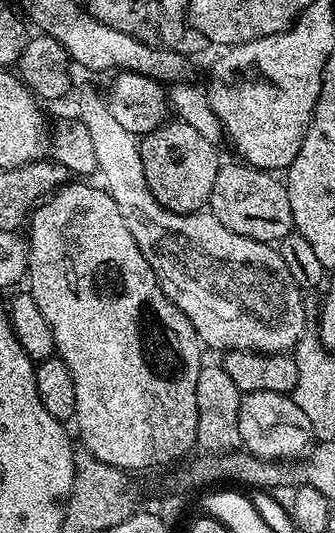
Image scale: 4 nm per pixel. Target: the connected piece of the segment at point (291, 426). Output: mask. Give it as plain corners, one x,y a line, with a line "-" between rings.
248,392
240,402
240,438
242,448
259,460
294,462
311,447
315,435
307,415
300,410
293,395
284,392

